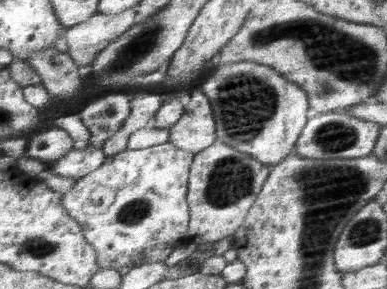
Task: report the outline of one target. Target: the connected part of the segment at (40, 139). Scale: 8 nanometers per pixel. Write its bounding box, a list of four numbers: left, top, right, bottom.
[29,127,75,165]

